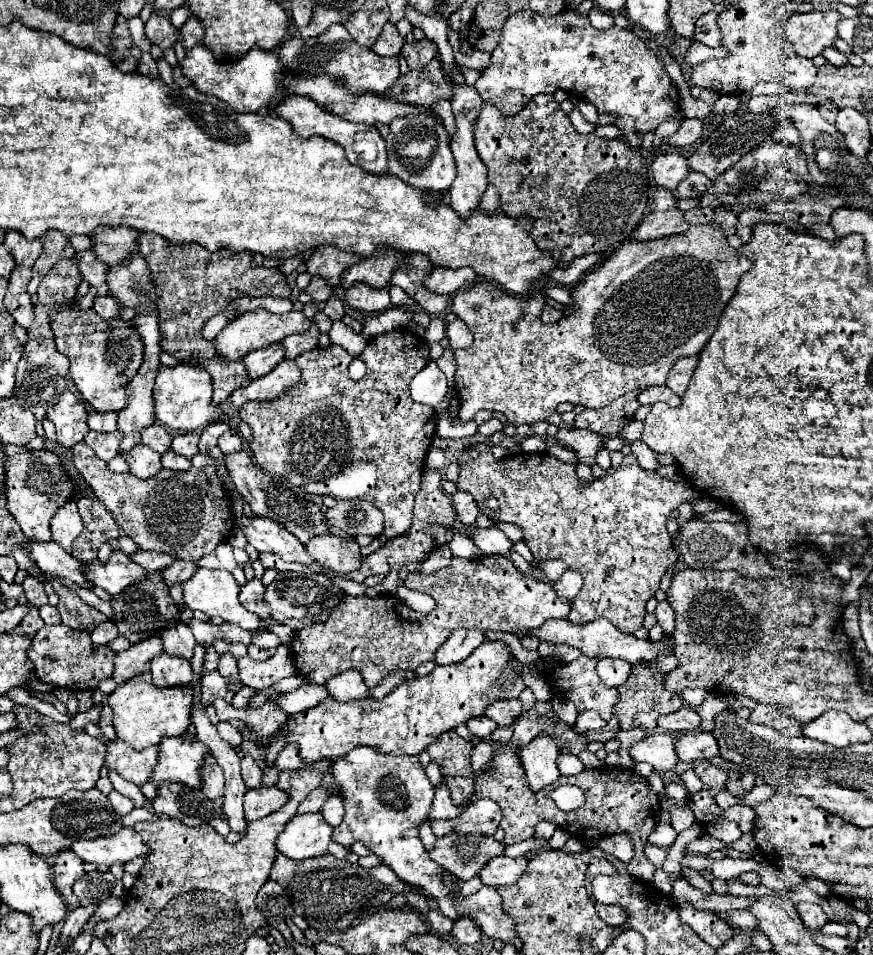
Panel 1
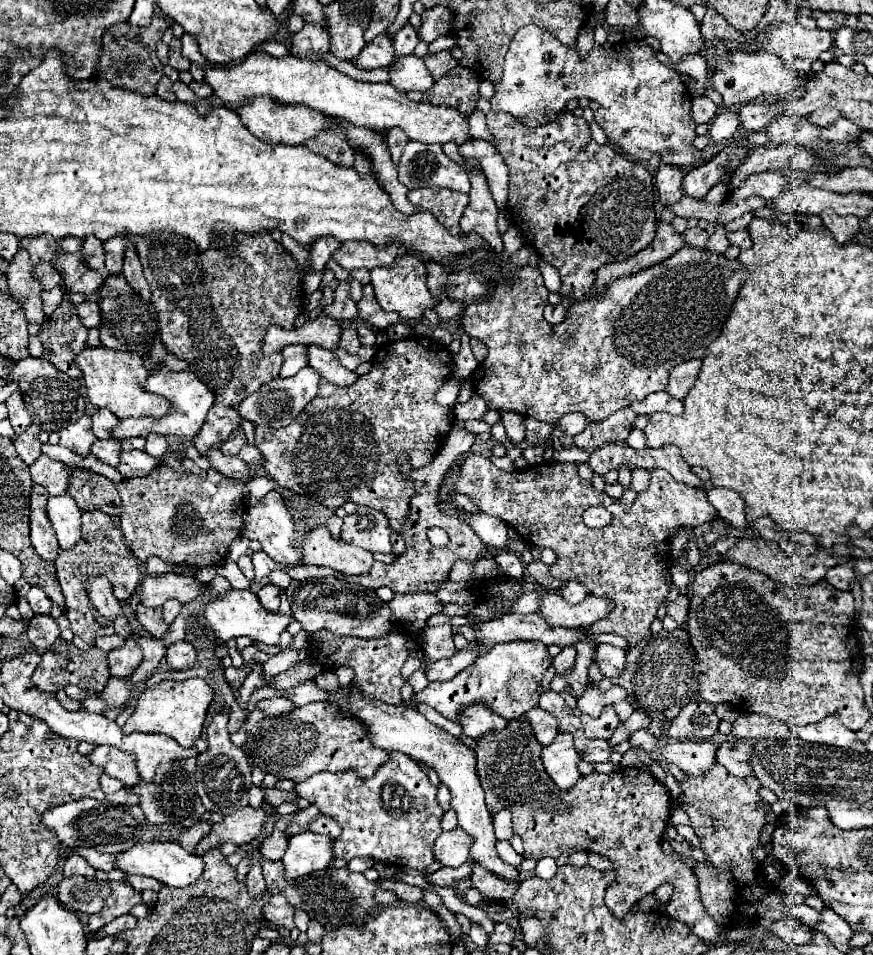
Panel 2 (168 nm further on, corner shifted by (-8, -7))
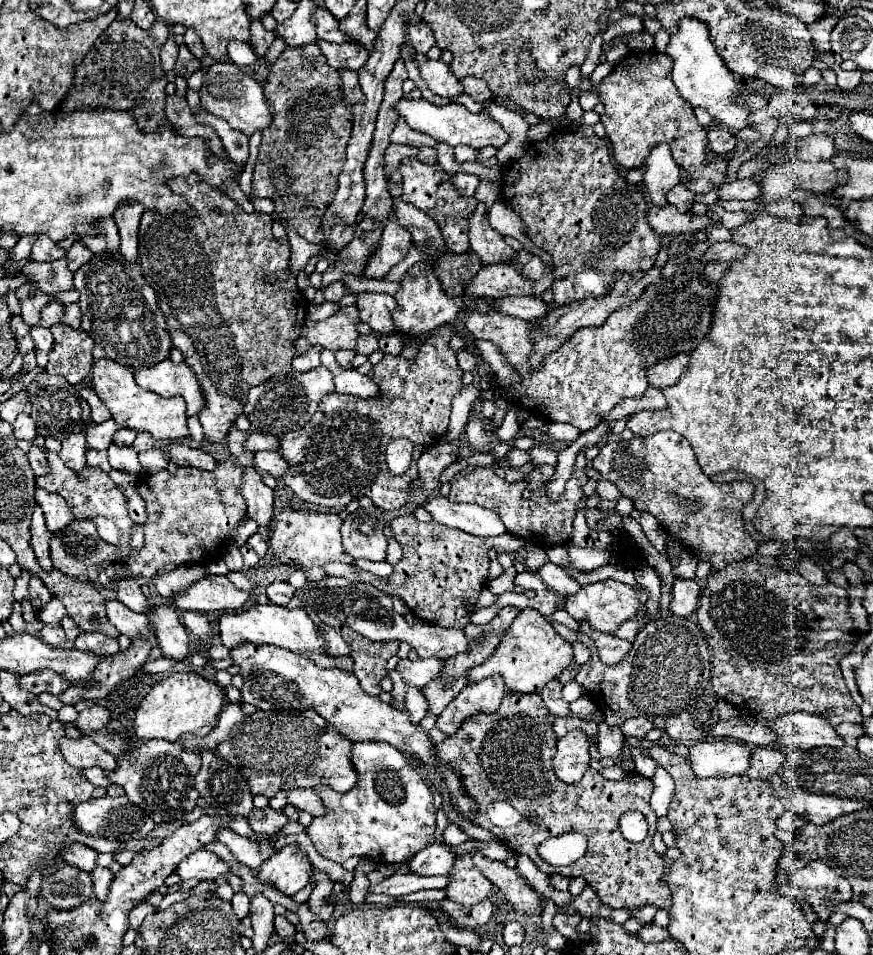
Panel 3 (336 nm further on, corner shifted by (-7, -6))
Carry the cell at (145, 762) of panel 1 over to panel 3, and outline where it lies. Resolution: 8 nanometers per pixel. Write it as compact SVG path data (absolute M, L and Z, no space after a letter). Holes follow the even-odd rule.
M63 736L59 740L59 750L61 750L63 758L67 760L67 764L71 764L75 768L99 766L103 770L113 770L117 766L115 756L111 752L107 752L105 748L101 748L97 742L93 742L89 736L81 736L75 740Z

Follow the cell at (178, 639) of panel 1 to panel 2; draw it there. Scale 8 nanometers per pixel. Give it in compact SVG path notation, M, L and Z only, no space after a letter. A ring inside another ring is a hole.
M138 607L136 617L154 639L164 639L170 629L170 623L162 617L162 607Z

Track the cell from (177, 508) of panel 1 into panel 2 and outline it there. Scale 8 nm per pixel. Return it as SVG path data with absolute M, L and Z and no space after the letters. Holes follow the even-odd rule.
M166 465L156 467L152 475L122 479L116 485L122 499L120 529L134 555L144 563L156 555L162 561L186 563L194 567L218 565L226 559L230 543L242 531L244 517L244 481L208 469L200 475L178 475Z

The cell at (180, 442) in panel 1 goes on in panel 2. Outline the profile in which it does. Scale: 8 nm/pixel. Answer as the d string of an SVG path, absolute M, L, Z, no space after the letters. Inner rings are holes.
M260 231L260 235L254 235L252 239L240 239L240 251L236 251L236 255L220 255L218 251L198 253L196 245L180 235L160 235L160 239L152 239L152 243L148 243L148 239L134 239L134 245L152 289L152 305L160 319L160 337L166 349L178 359L188 361L190 369L216 395L204 427L192 439L196 451L206 455L238 429L242 421L238 413L240 401L278 377L280 355L276 353L268 359L256 359L256 351L260 351L260 339L264 339L266 327L280 325L284 329L294 329L294 319L304 311L298 263L270 237L268 231Z

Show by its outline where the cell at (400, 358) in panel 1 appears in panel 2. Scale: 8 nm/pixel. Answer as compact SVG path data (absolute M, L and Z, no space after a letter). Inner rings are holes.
M410 335L406 339L380 345L374 355L372 369L366 375L360 375L352 385L338 387L326 379L320 379L318 395L288 427L256 427L256 447L262 453L264 471L280 487L308 495L330 509L338 509L346 501L374 507L388 517L392 531L402 533L402 527L410 515L414 487L412 479L400 471L398 455L406 453L411 467L417 470L432 463L438 449L444 445L444 439L454 423L454 413L450 407L436 405L432 397L434 391L452 375L452 365L450 351L432 337Z

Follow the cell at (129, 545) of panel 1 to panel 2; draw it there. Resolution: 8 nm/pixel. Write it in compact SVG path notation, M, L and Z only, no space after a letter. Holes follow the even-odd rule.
M150 557L145 564L146 571L152 575L154 574L164 574L170 573L172 571L171 567L165 564L160 558L158 557Z

